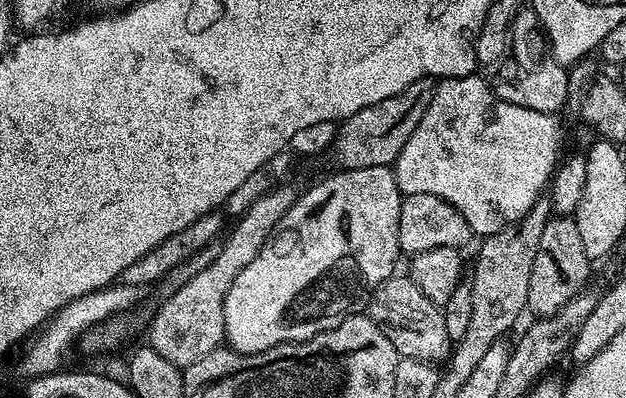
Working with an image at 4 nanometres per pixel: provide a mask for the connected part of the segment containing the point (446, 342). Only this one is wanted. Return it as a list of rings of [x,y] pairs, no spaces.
[[[395,273],[385,279],[374,291],[368,308],[370,320],[392,341],[399,356],[404,359],[419,359],[422,363],[441,364],[450,358],[452,341],[444,325],[442,312],[410,279],[409,274]]]

